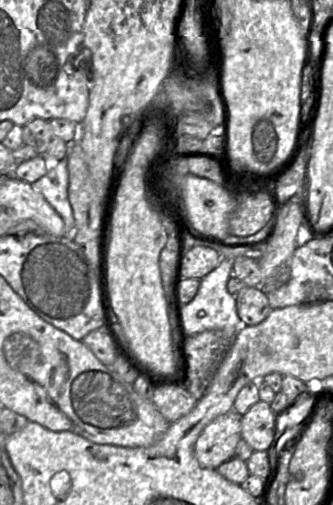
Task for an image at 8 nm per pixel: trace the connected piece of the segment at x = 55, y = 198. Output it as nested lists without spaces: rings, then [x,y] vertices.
[[[67,158],[60,160],[54,169],[49,170],[43,177],[32,183],[31,186],[44,196],[63,219],[65,227],[63,237],[73,240],[77,227],[68,199]]]

